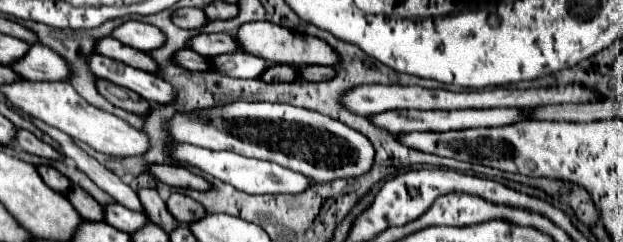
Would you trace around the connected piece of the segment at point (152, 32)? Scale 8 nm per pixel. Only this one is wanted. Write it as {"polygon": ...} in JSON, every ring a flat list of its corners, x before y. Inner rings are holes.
{"polygon":[[129,19,117,29,113,29,113,37,119,39,123,45,129,45,145,53,165,43,165,35,157,27,143,21,135,21,135,19]]}

